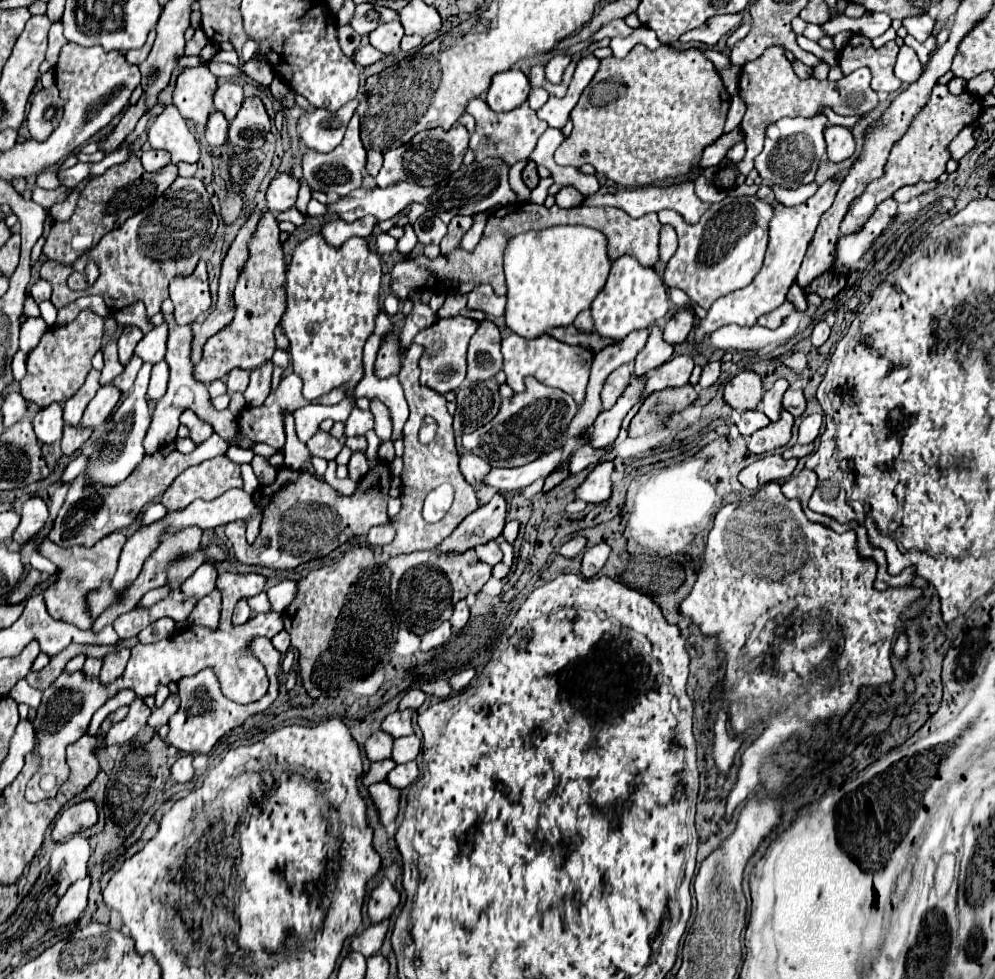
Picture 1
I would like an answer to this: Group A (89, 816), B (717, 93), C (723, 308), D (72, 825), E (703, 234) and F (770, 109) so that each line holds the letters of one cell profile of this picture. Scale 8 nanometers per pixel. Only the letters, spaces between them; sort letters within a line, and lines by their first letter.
A D
B
C
E
F

